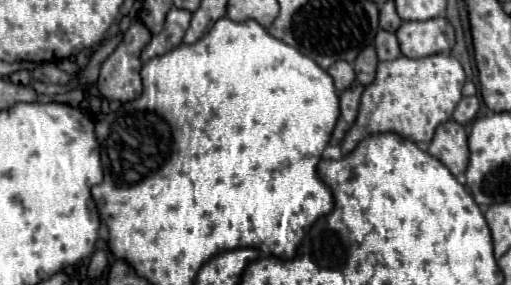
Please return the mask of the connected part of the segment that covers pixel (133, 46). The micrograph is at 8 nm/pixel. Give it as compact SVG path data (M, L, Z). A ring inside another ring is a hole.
M132 24L122 44L108 56L102 64L98 90L108 100L130 102L142 94L142 78L140 78L140 52L150 42L150 30L144 24Z

